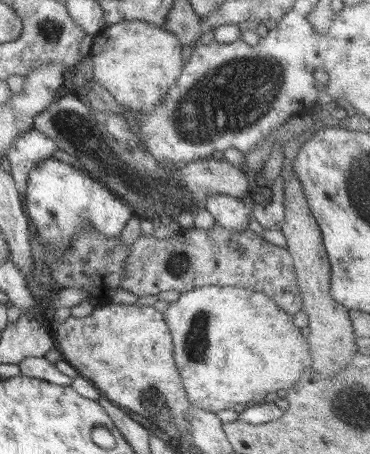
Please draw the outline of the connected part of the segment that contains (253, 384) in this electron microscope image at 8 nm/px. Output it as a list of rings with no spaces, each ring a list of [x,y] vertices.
[[[230,286],[194,288],[190,290],[190,292],[182,293],[182,296],[180,296],[177,302],[170,304],[168,310],[164,312],[164,319],[166,319],[166,323],[168,323],[168,330],[170,331],[174,346],[174,362],[176,368],[178,368],[178,372],[180,372],[180,376],[182,376],[182,384],[188,394],[188,400],[190,400],[190,403],[194,407],[211,413],[217,413],[227,408],[234,408],[236,404],[258,404],[258,402],[262,400],[262,398],[266,398],[266,395],[270,394],[270,392],[276,393],[278,390],[287,391],[300,380],[302,373],[312,365],[312,355],[310,355],[311,348],[306,338],[304,338],[304,334],[300,331],[301,328],[294,325],[291,314],[284,312],[282,308],[278,308],[276,302],[271,300],[264,292]]]

